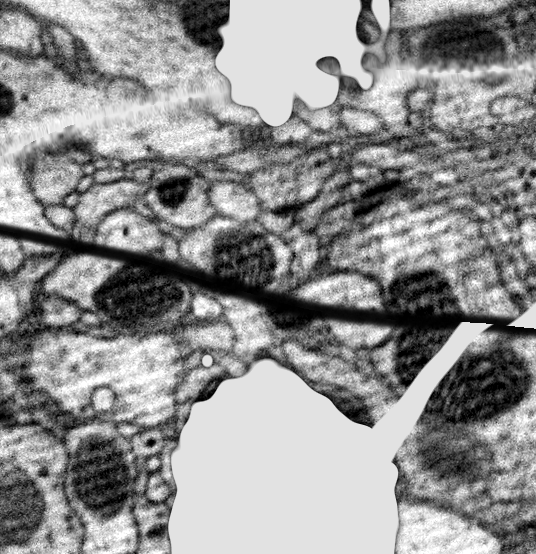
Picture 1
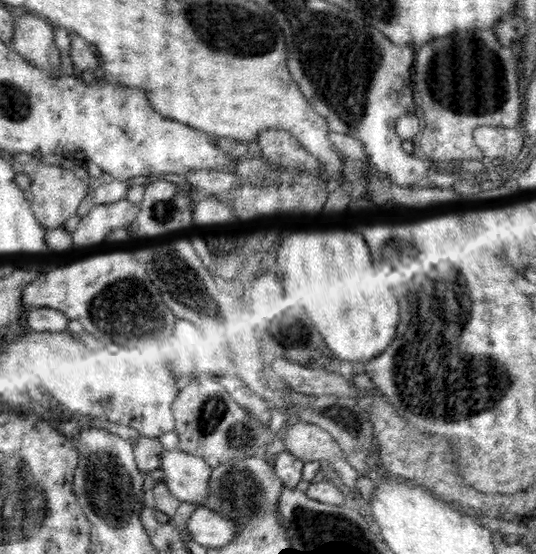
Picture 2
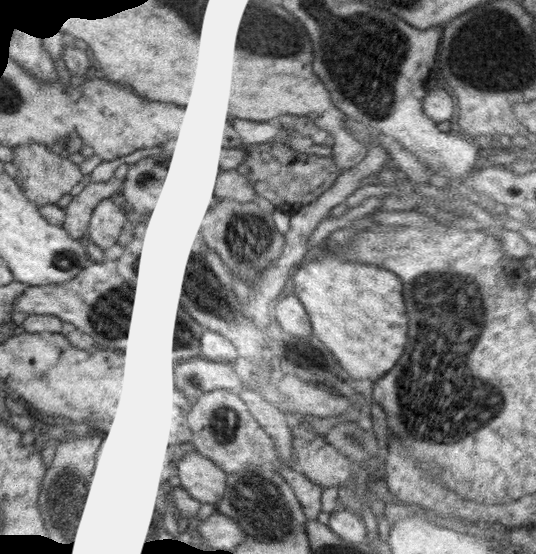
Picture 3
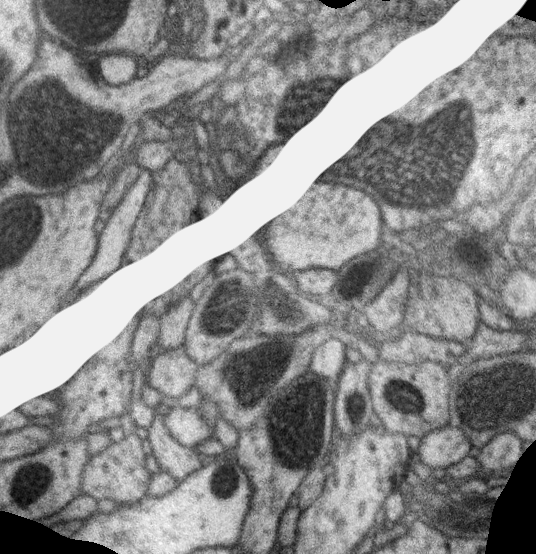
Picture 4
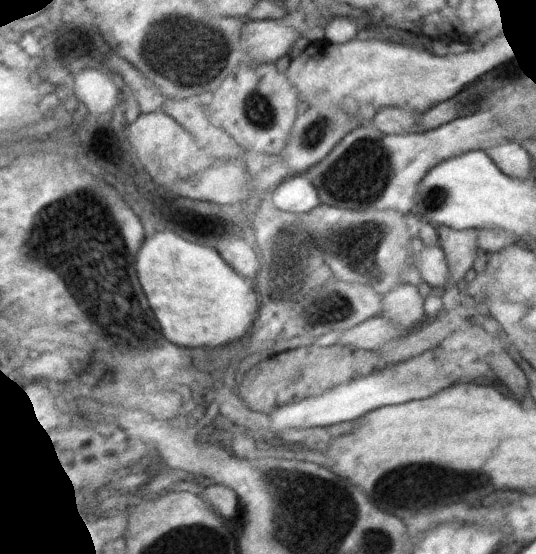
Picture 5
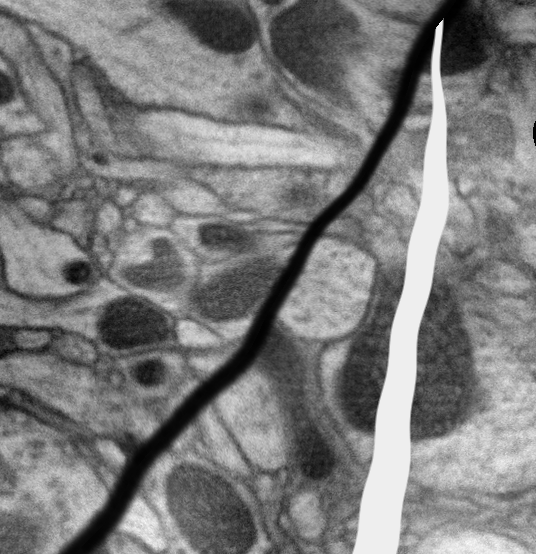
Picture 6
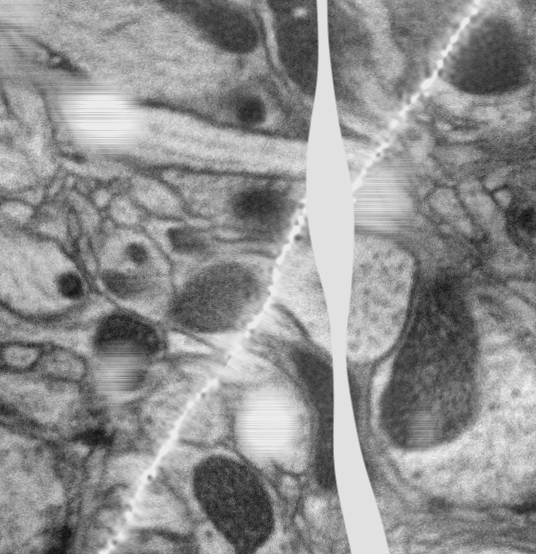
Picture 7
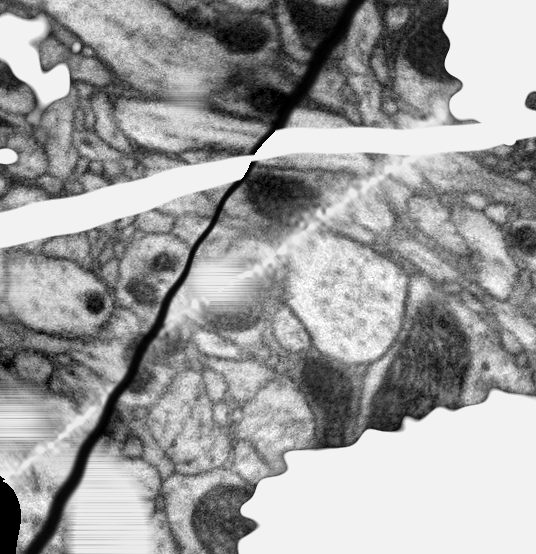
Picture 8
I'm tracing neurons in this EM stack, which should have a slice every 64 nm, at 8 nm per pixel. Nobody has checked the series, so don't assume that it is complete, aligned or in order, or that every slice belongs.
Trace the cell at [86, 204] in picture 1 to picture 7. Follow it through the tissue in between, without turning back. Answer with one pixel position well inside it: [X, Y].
[51, 220]

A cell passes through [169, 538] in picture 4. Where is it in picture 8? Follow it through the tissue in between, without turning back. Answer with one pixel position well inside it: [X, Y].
[53, 296]

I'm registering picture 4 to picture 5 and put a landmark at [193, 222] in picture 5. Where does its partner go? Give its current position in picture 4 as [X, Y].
[366, 272]

